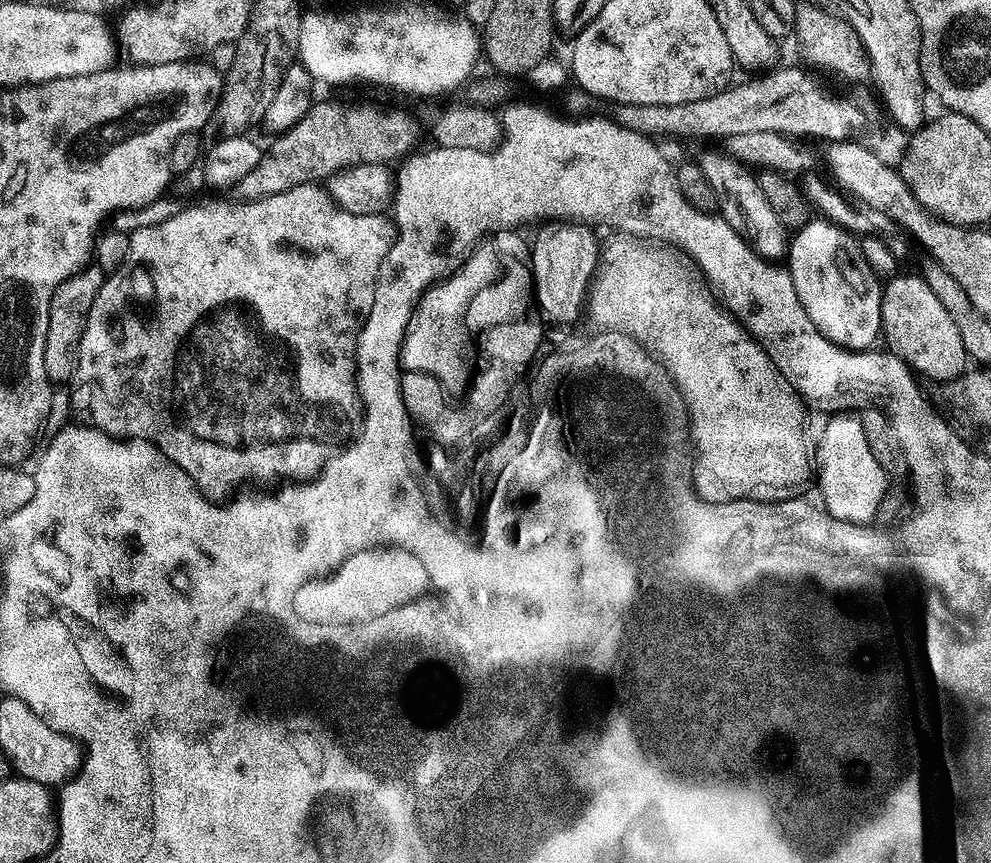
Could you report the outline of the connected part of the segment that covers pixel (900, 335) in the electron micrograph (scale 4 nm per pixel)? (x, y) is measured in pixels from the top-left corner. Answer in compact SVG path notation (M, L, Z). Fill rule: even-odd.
M893 275L882 288L884 297L880 330L883 343L888 343L885 344L887 351L891 352L895 359L905 360L909 369L925 381L928 379L943 382L962 375L970 359L950 314L946 314L942 302L938 302L937 296L934 295L934 290L926 286L923 275L900 275Z

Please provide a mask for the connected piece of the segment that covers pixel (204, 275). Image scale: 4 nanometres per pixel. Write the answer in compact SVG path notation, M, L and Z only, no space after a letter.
M319 183L294 186L294 190L282 190L282 194L270 194L261 200L246 200L243 202L231 202L232 204L196 204L193 208L181 207L174 218L167 222L161 222L159 226L146 226L142 230L130 235L130 250L122 262L122 266L116 269L105 279L104 285L98 290L94 298L94 306L90 306L90 314L86 318L86 330L82 334L82 342L78 346L78 362L70 381L72 387L72 408L76 411L75 419L79 423L87 424L89 428L96 428L107 436L114 436L121 440L150 440L156 445L156 449L170 462L179 466L180 471L188 475L188 479L194 481L197 488L209 498L224 498L231 488L236 488L249 476L252 480L276 480L289 478L299 482L316 476L326 466L331 456L340 451L349 443L354 429L362 416L360 396L356 390L356 337L360 325L365 316L370 314L370 306L374 306L374 290L378 282L378 274L386 254L390 250L393 240L396 239L396 230L393 221L387 215L371 216L370 214L350 214L342 210L337 204L333 204L332 197Z

